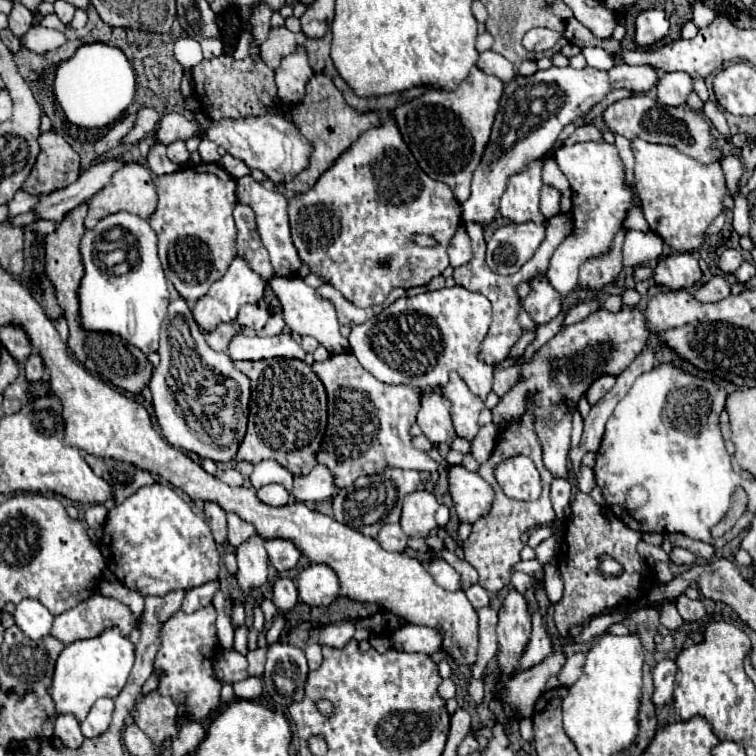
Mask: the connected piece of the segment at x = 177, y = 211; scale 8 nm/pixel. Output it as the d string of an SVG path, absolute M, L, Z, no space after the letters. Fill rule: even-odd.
M197 164L163 178L155 178L155 186L159 206L151 214L149 222L159 238L159 260L169 284L173 284L181 298L185 298L193 308L237 256L237 228L233 220L237 182L217 164Z

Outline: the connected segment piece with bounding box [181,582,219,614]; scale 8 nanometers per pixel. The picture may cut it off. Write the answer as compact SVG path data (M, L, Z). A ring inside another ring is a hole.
M207 582L207 584L199 586L199 588L191 588L191 590L185 594L185 598L183 598L181 610L187 612L187 614L191 614L191 612L195 612L195 610L199 610L199 608L211 604L211 598L213 598L213 594L215 594L217 590L219 590L219 584L217 584L217 582Z

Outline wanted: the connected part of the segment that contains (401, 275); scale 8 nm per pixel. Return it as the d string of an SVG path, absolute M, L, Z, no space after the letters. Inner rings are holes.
M391 114L379 126L361 132L351 148L319 176L309 192L295 194L289 200L289 220L295 248L311 272L323 276L327 284L341 290L341 294L349 302L355 302L355 306L369 308L383 304L391 288L401 286L407 290L411 286L425 286L431 278L443 274L449 266L445 248L461 222L461 204L455 200L447 184L435 182L419 168L401 138L395 116ZM411 234L429 234L437 240L437 246L421 248L409 242ZM381 260L389 260L389 266L381 268Z

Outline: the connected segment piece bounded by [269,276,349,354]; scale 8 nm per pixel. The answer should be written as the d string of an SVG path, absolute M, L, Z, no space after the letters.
M273 276L269 280L269 286L273 288L273 292L277 294L281 306L283 306L283 318L287 322L287 326L291 328L291 332L299 334L299 336L313 336L317 338L331 354L339 354L345 352L349 348L347 338L343 338L339 334L339 322L337 322L337 310L333 306L333 302L329 302L327 298L317 296L317 290L311 288L309 284L305 284L303 278L281 278L281 276Z

